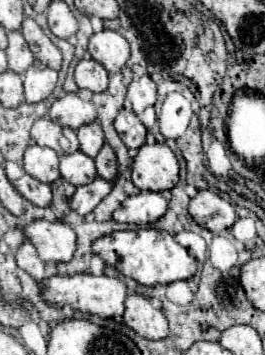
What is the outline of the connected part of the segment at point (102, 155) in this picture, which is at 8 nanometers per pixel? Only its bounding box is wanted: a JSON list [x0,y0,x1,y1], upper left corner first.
[96,145,118,181]

